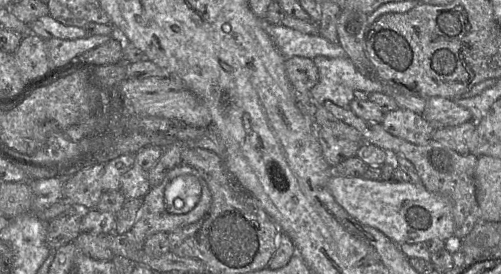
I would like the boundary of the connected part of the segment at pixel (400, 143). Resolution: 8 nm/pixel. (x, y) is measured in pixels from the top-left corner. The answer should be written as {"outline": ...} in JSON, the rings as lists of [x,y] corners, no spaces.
{"outline":[[[325,101],[323,106],[337,119],[359,131],[366,143],[374,144],[388,153],[402,154],[410,161],[414,165],[423,186],[429,192],[447,198],[451,202],[454,218],[454,237],[463,239],[480,221],[474,181],[474,171],[478,160],[475,155],[461,155],[434,140],[430,140],[423,145],[415,145],[391,135],[383,128],[381,123],[358,117],[349,108],[339,107],[331,101]]]}

